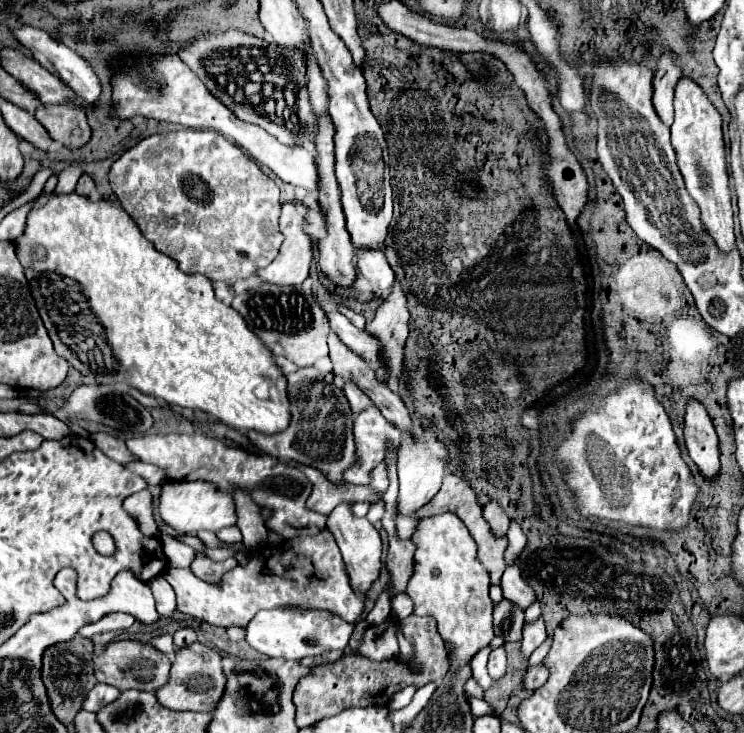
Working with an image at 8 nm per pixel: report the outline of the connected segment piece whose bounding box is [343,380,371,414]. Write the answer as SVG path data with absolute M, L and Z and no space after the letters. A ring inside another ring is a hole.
M347 380L345 382L345 396L347 396L347 400L349 400L349 404L351 404L351 408L353 408L353 414L359 414L363 408L367 408L369 404L371 404L371 400L369 400L369 396L355 384L355 382L351 382L351 380Z

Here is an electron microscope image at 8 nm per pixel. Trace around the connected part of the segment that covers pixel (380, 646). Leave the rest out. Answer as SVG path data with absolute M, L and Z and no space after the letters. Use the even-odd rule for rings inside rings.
M391 618L385 620L379 626L371 626L365 632L359 654L367 656L371 660L377 660L377 662L391 660L399 654L399 644L397 644L397 638L395 638L395 626L393 626Z

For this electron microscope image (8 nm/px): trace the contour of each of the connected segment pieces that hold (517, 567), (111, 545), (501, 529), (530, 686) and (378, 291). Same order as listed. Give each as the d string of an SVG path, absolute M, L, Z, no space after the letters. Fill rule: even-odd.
M519 556L507 564L505 568L505 574L501 578L501 586L503 586L503 596L507 600L511 600L513 604L521 606L523 610L535 600L535 594L533 594L533 588L531 584L525 580L523 576L523 570L521 570L521 562L519 562Z
M95 534L95 548L99 548L101 554L111 554L111 550L115 550L115 542L111 542L107 534Z
M489 502L489 504L483 508L483 516L487 518L491 530L493 530L497 536L505 536L505 534L507 534L509 518L507 518L507 514L503 512L503 508L497 506L497 502Z
M537 664L537 666L529 666L523 674L523 680L521 680L521 686L523 690L537 690L539 686L543 686L549 678L549 668L545 664Z
M367 250L357 264L357 270L369 280L373 294L377 298L385 298L391 290L395 274L383 254L383 250Z

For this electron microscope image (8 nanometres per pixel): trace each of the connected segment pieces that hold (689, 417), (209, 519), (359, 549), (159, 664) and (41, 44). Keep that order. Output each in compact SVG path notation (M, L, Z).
M691 400L685 412L685 444L691 460L699 466L705 480L717 482L719 478L719 436L705 408Z
M167 482L161 486L161 496L159 496L159 514L161 518L173 526L181 534L195 534L199 530L211 530L217 532L227 526L235 526L237 522L237 512L233 498L217 490L211 482Z
M343 502L343 504L335 506L333 512L329 514L325 526L333 534L337 546L339 546L339 550L343 554L343 560L345 560L347 570L349 570L351 584L357 590L367 590L371 586L371 582L381 572L381 552L383 552L383 546L381 546L379 532L373 528L373 524L369 524L369 520L365 520L365 518L357 518L351 512L351 506L353 506L351 502Z
M117 640L105 648L103 654L93 656L95 658L95 678L103 684L111 684L115 688L123 690L145 690L155 692L159 686L163 686L169 680L169 668L171 658L159 650L155 650L151 644L139 644L135 640Z
M19 26L19 28L13 28L11 32L13 32L13 36L15 36L27 50L31 50L33 58L39 60L39 64L41 64L43 68L47 68L47 70L49 70L51 74L55 74L63 84L67 84L81 100L85 100L85 102L95 102L95 100L97 100L97 96L99 96L99 92L101 92L99 78L95 76L95 72L91 70L91 66L89 66L79 54L75 54L69 46L65 46L65 44L61 44L59 40L51 38L45 30L39 30L39 28L33 28L33 26Z

